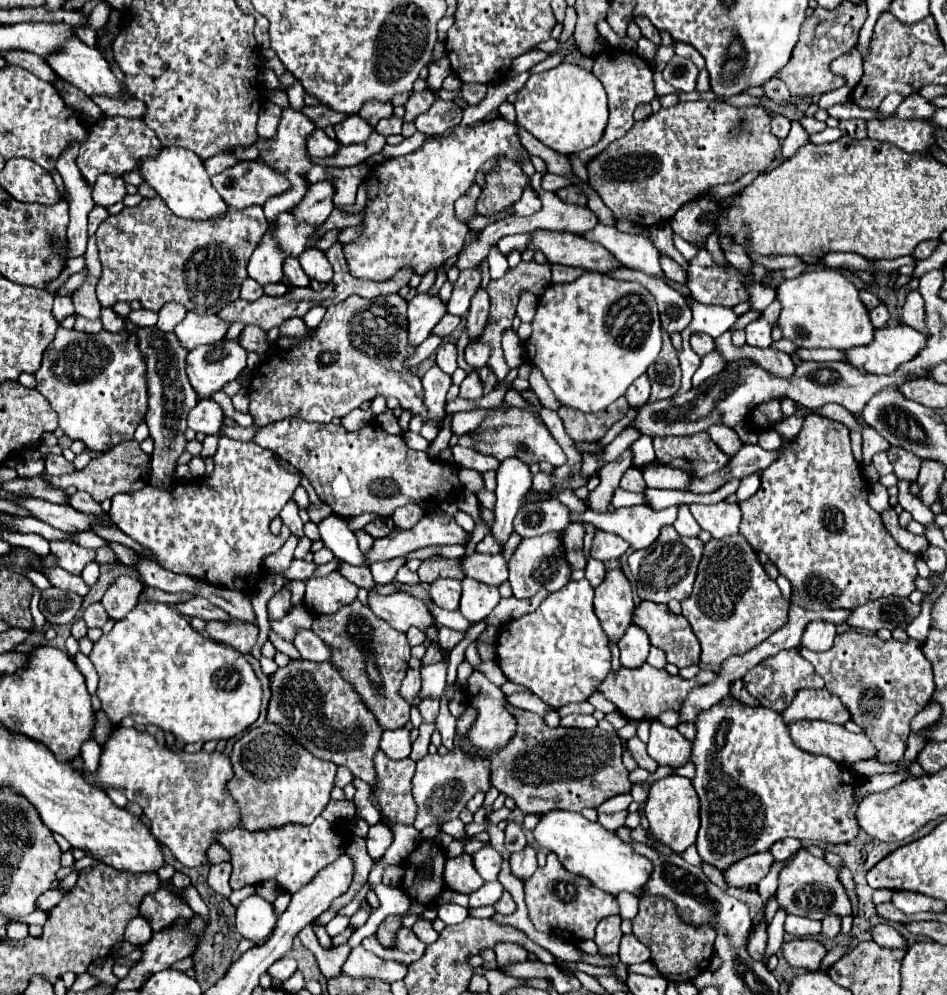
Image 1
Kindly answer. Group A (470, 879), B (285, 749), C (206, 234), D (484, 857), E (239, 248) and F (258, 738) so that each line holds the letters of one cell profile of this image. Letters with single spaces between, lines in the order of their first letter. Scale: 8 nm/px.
A
B F
C E
D

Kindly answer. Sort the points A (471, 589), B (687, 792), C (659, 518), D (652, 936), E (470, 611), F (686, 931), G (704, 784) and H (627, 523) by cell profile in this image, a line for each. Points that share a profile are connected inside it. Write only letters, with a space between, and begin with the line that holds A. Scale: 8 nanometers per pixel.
A E
B
C H
D F
G

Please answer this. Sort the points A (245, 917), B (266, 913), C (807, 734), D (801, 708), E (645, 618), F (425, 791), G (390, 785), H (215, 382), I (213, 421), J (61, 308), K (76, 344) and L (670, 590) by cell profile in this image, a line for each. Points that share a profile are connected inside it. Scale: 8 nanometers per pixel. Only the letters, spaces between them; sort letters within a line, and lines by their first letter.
A B
C
D
E
F
G
H
I
J
K
L

